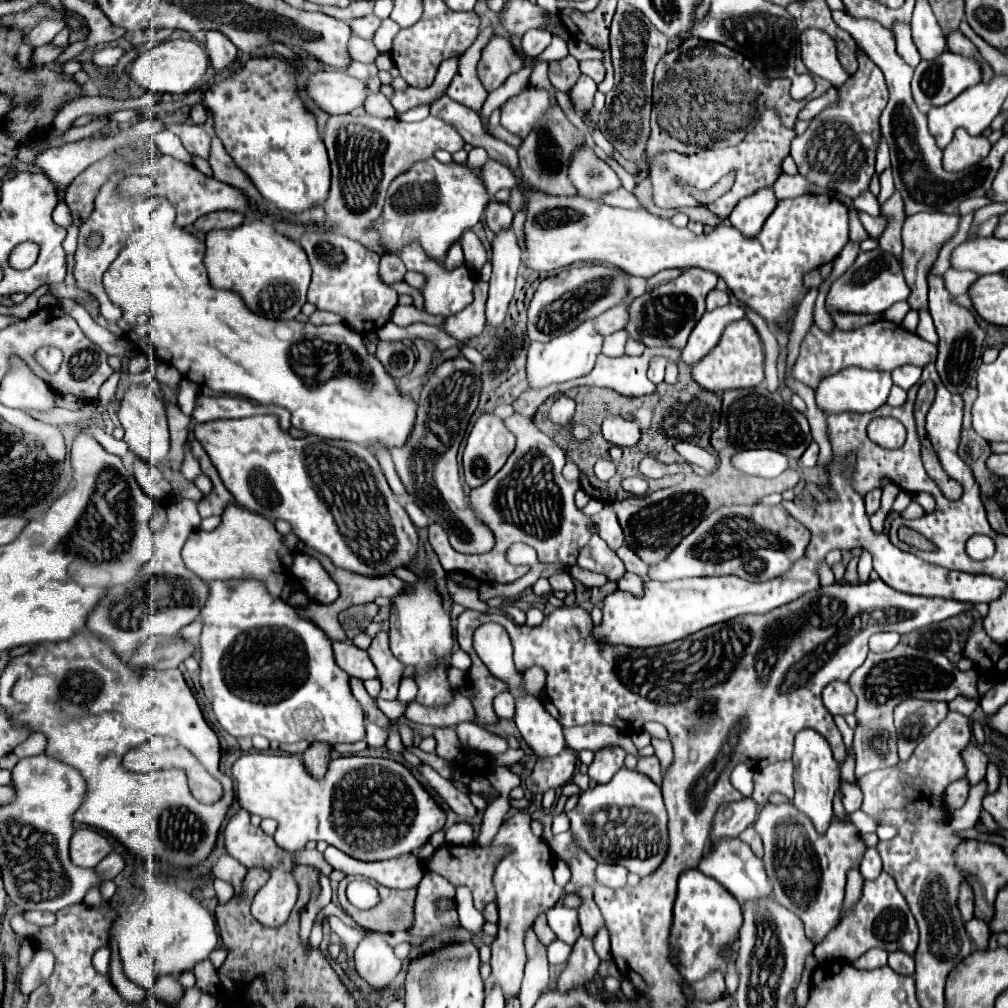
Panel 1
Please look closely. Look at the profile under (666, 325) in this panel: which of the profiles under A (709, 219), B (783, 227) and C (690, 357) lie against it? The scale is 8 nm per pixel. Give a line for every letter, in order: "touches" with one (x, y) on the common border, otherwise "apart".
A: apart
B: touches (703, 268)
C: touches (692, 329)

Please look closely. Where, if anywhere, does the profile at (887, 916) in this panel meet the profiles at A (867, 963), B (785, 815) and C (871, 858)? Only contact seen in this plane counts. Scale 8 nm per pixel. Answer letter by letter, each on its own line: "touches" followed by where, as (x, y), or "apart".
A: touches (870, 949)
B: touches (827, 934)
C: touches (875, 878)

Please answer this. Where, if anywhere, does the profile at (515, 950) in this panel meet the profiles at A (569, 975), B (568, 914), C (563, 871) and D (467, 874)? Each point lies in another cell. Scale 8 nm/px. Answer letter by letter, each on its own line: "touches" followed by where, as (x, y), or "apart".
A: apart
B: touches (553, 906)
C: touches (553, 876)
D: touches (493, 874)

